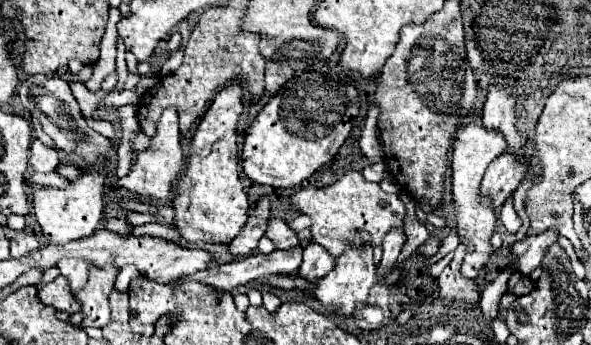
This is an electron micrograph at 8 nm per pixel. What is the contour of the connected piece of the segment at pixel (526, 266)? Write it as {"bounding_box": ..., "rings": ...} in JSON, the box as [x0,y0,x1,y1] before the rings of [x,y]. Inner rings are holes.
{"bounding_box":[514,228,558,274],"rings":[[[550,228],[538,236],[528,236],[522,242],[514,244],[514,252],[518,254],[518,272],[522,274],[530,274],[534,268],[540,266],[544,254],[548,252],[548,248],[558,240],[558,230]]]}

